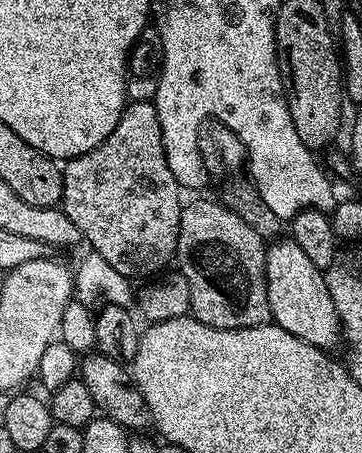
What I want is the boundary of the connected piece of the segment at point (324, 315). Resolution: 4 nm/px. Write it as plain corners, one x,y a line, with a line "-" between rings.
276,239
267,246
266,295
270,299
272,321
290,335
325,351
332,351
342,341
342,326
334,301
330,299
324,273
314,267
302,247
291,239

